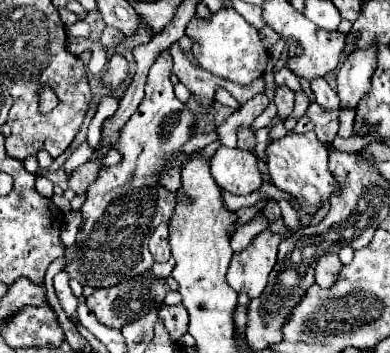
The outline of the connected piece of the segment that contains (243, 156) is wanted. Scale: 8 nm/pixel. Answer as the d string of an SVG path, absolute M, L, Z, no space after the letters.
M220 147L212 157L212 177L232 195L248 195L262 187L258 161L250 151Z

